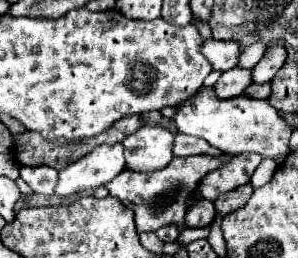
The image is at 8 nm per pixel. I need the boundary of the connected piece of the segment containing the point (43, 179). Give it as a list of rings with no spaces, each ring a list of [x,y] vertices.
[[[21,166],[21,178],[31,186],[33,192],[53,194],[55,184],[59,180],[59,172],[51,166]]]

